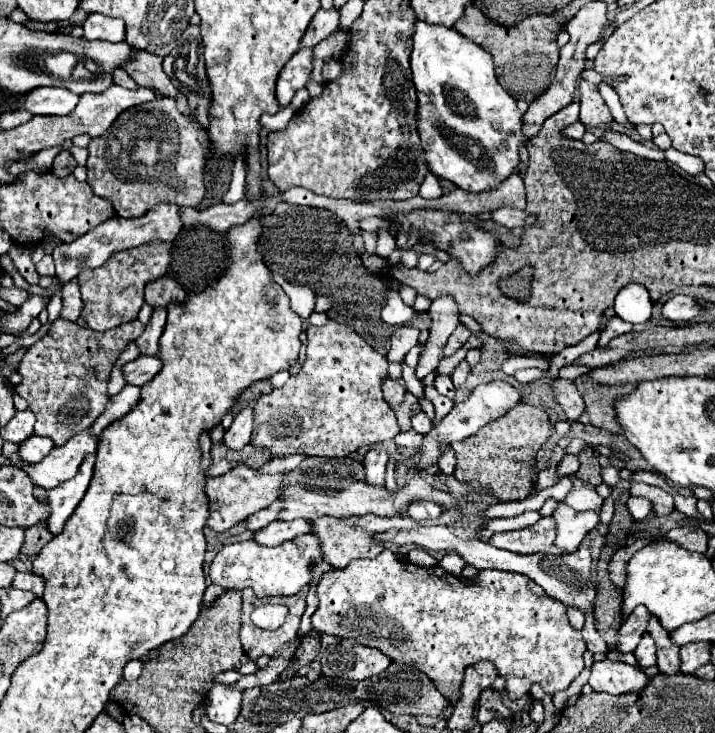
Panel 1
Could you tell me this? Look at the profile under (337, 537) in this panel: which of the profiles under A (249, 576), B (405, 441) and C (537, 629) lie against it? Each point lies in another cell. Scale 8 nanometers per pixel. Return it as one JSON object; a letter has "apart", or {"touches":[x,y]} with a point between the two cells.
{"A":{"touches":[318,544]},"B":"apart","C":{"touches":[359,558]}}

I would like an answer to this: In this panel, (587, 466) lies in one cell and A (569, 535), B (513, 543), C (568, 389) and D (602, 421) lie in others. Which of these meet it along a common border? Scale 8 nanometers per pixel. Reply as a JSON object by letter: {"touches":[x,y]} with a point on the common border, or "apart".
{"A":"apart","B":"apart","C":"apart","D":"apart"}

